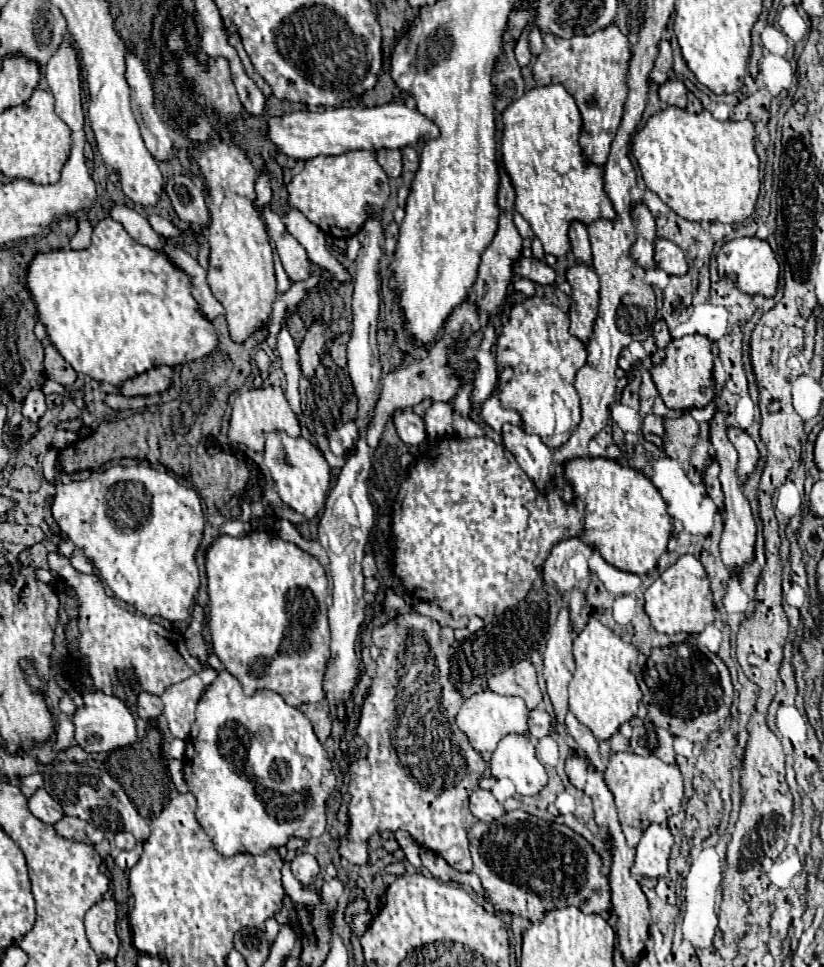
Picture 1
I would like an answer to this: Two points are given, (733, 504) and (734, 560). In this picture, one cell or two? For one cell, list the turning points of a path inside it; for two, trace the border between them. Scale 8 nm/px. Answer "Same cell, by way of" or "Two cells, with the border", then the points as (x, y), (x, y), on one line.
Same cell, by way of (744, 528), (731, 548)

